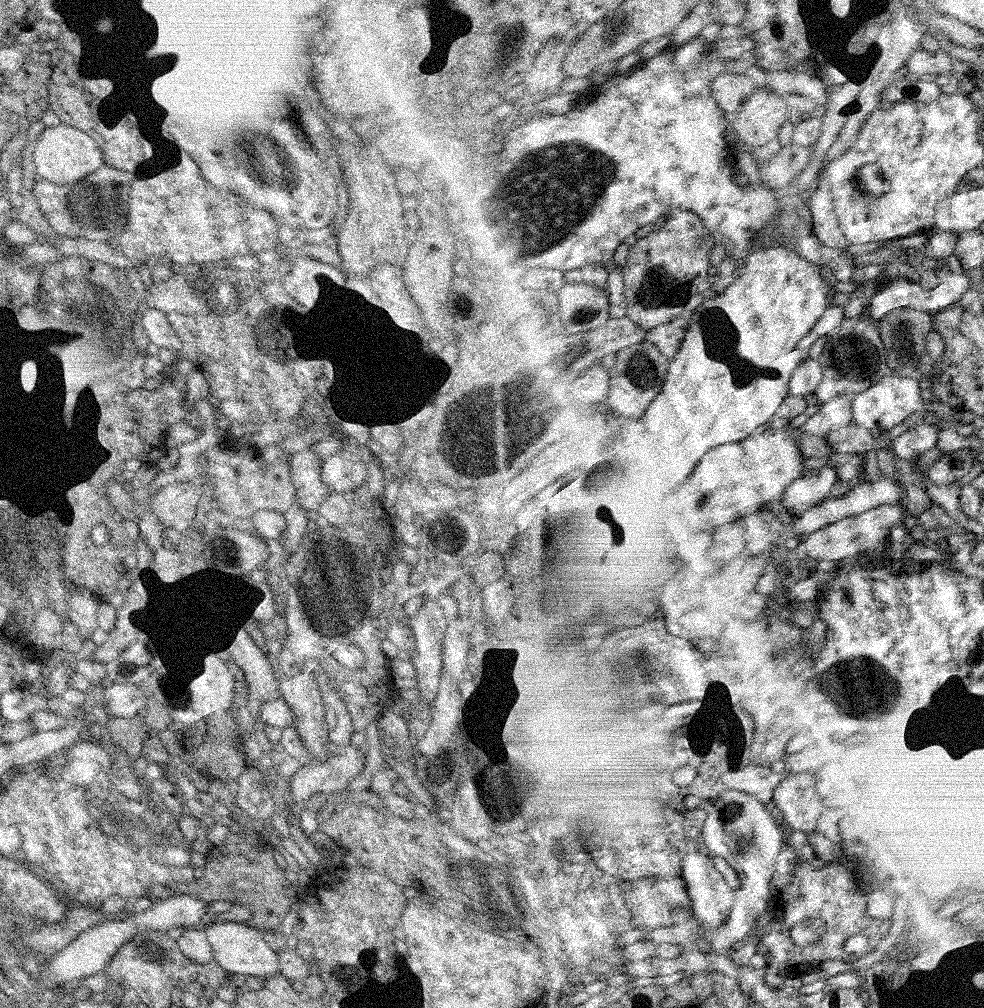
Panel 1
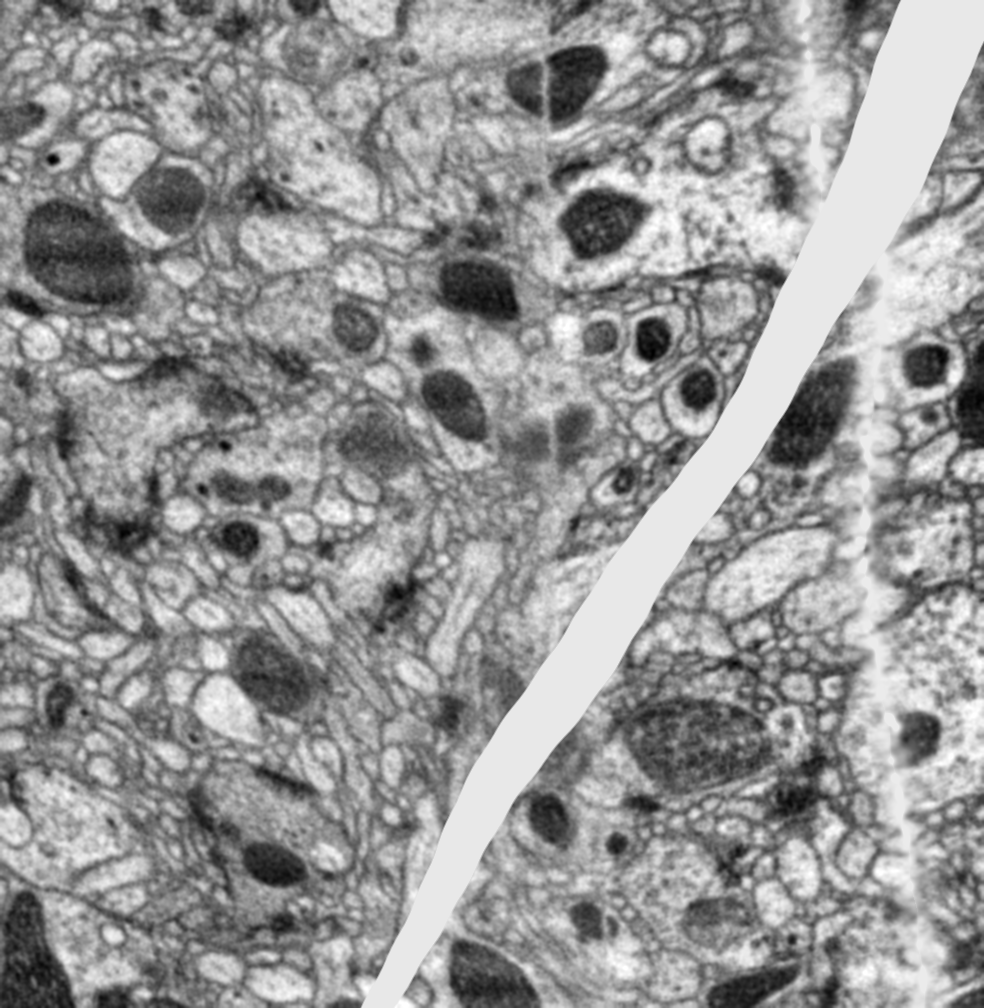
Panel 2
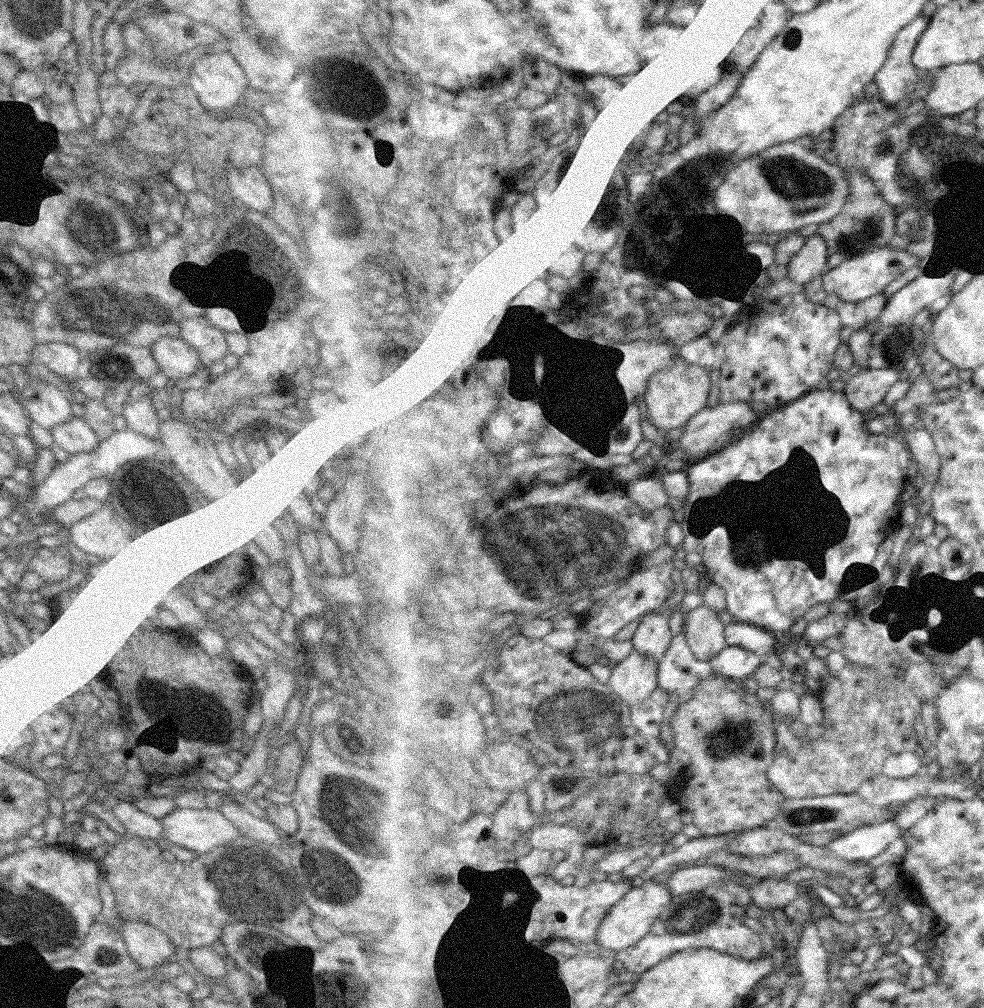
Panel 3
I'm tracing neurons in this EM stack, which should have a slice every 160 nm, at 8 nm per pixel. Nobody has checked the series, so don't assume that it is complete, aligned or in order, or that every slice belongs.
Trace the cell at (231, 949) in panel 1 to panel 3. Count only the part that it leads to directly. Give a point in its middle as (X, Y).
(202, 830)

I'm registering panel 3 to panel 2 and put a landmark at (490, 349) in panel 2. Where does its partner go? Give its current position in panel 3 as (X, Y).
(359, 140)

